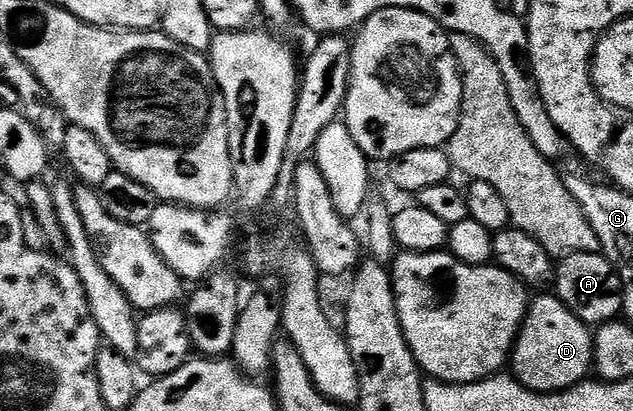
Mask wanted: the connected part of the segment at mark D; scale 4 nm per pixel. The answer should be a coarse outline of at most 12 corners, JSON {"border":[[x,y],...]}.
{"border":[[534,295],[511,353],[533,392],[562,392],[592,366],[590,325]]}

